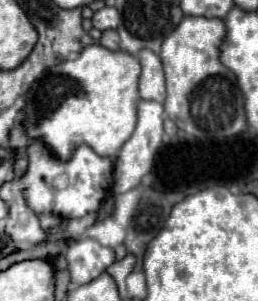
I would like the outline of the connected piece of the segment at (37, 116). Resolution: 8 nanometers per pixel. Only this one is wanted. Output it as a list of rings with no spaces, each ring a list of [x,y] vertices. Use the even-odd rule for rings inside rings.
[[[101,44],[85,46],[75,60],[65,60],[59,66],[45,70],[31,90],[27,92],[27,134],[29,138],[41,138],[55,156],[67,160],[77,146],[89,144],[99,156],[115,156],[119,148],[129,140],[137,122],[137,80],[141,74],[141,62],[125,50],[107,50]]]

